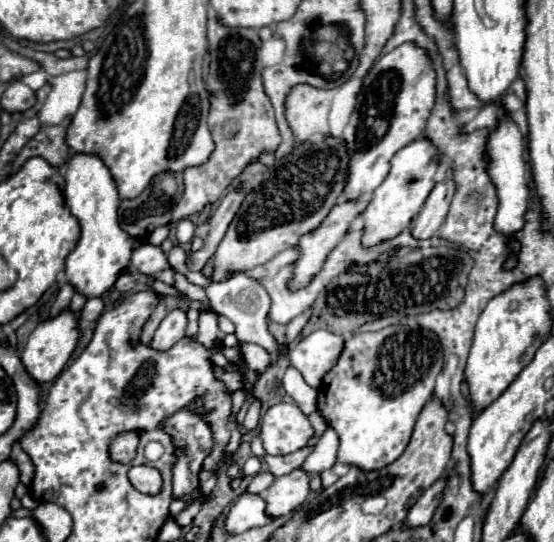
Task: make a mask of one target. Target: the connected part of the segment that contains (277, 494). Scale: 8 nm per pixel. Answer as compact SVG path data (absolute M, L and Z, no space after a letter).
M302 468L276 478L274 484L264 492L264 498L268 502L268 516L284 516L300 508L310 494L310 478L312 474L304 472Z

